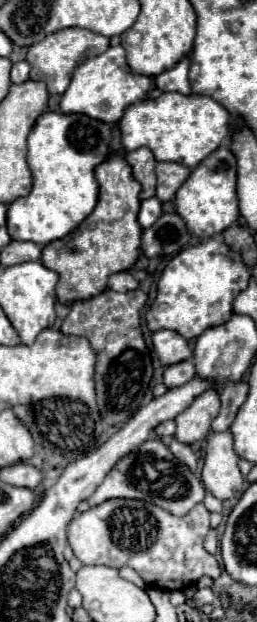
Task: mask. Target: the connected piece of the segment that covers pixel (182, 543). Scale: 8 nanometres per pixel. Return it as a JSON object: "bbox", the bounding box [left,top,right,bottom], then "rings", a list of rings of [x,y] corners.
{"bbox":[68,500,220,590],"rings":[[[106,500],[82,514],[76,514],[68,528],[68,542],[82,564],[104,564],[112,568],[130,566],[140,578],[164,590],[186,590],[202,576],[216,580],[220,576],[218,560],[202,548],[210,530],[210,512],[196,504],[186,516],[174,516],[156,504],[144,500]]]}

